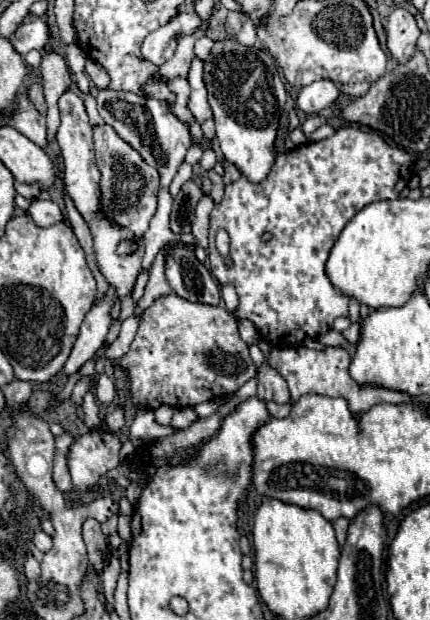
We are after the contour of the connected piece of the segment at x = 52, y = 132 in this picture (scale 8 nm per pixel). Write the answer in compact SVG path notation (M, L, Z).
M44 53L42 55L42 85L44 85L44 97L46 97L46 105L48 105L48 141L52 141L56 137L58 125L60 125L60 113L58 113L58 97L66 91L66 87L70 85L70 73L66 67L66 61L62 55L58 53Z

